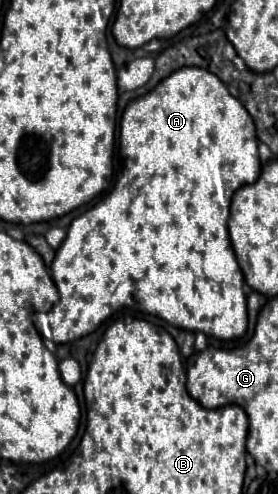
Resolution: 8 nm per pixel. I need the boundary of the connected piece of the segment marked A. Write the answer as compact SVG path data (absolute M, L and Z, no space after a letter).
M179 68L171 76L161 80L155 90L151 90L149 94L145 94L139 100L129 102L129 106L123 112L121 130L119 130L119 154L123 160L121 174L119 174L117 184L111 190L111 194L107 194L101 202L97 202L93 208L89 208L87 212L83 212L81 216L77 216L71 222L71 226L67 230L67 238L59 246L55 260L51 264L53 280L59 290L59 302L49 312L33 314L32 320L39 333L55 344L67 344L67 342L79 340L79 338L91 334L93 330L97 330L107 318L111 318L115 314L115 310L113 310L115 304L117 304L117 312L123 308L135 310L139 304L139 312L159 316L159 318L167 320L169 324L189 330L189 332L203 332L205 336L211 336L215 340L225 340L225 342L235 340L235 338L243 338L247 332L247 302L245 302L245 294L243 294L243 274L239 270L239 264L237 264L237 258L235 258L235 252L233 252L231 240L229 240L227 220L229 220L229 206L231 206L233 194L241 186L255 184L261 174L258 144L253 118L247 114L245 106L229 94L227 86L215 74L211 74L203 68Z

